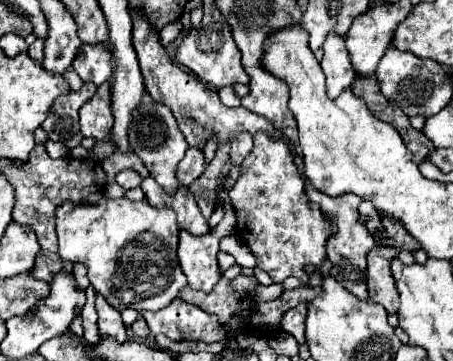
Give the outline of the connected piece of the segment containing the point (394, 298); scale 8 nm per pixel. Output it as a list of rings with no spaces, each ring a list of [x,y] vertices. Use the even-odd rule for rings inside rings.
[[[375,247],[367,255],[367,285],[369,301],[381,305],[389,315],[399,309],[399,293],[395,289],[395,279],[391,275],[391,259],[401,259],[403,263],[415,263],[413,255],[395,247]]]

